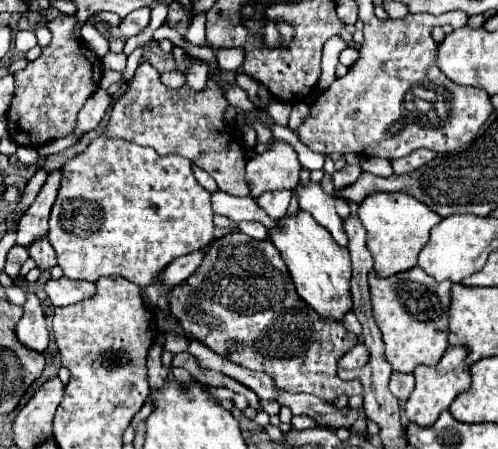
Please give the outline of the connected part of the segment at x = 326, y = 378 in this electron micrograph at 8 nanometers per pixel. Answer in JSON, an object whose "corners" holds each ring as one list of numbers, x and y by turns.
{"corners":[[242,232,228,234,212,246,192,278,184,286,176,286,170,292,170,312,178,324,192,338,204,342,210,350,222,358,232,360,246,370,262,370,272,376,278,390,286,392,308,392,326,402,334,402,338,396,362,394,358,380,338,380,338,360,358,344,358,336,348,332,342,324,318,316,304,300,298,298,290,272,272,242,258,242]]}

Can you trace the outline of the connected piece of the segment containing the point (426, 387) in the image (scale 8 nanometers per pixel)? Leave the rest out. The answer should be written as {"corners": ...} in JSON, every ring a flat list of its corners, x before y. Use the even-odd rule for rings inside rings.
{"corners":[[450,346,436,366,416,366,416,370,414,370,416,388,410,396,410,400,406,402,406,416,410,422,424,426,424,428,432,426,436,422,436,418,440,416,440,412,446,410,458,394,462,394,470,388,470,368,464,362,466,356,468,356,468,348]]}

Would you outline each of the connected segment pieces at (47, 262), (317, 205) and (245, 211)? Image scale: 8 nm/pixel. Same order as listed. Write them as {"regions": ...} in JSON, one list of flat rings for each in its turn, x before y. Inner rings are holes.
{"regions":[[[40,238,34,244,30,244,28,252,30,252,30,258,36,262,38,270,50,270,52,266,56,266,56,254,54,254,48,238]],[[312,180,308,184,298,184,294,192,298,198,300,210,310,212,312,218,320,226,324,226,340,246,346,246,348,238,344,232,344,224,334,210,334,198,326,194,318,182,312,182]],[[218,190,218,192,212,194,212,208,214,208,216,214,222,214,236,224,246,220,246,222,260,222,268,230,280,228,280,222,274,220,274,218,268,218,268,214,264,214,264,210,260,210,260,206,248,196,238,198,238,196,224,194,224,192]]]}

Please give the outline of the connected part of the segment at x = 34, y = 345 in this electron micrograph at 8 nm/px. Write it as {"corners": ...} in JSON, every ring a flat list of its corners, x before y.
{"corners":[[28,292,28,300,24,304,24,316,20,318,20,322,16,324,16,336,20,338,20,342,36,352,44,352,50,344,50,334,46,328,46,320,44,320,44,312,42,306,36,298,36,294]]}

